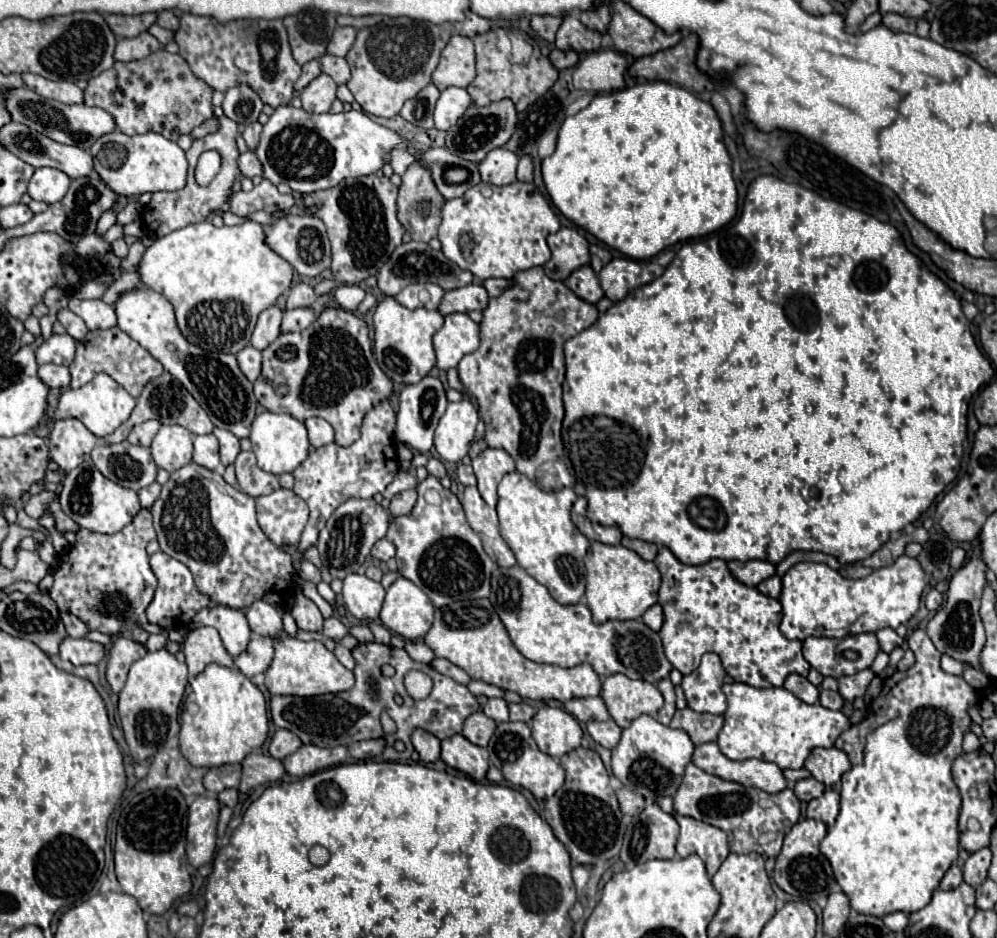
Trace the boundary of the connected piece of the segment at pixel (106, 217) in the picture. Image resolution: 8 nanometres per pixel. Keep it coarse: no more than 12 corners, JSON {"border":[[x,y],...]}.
{"border":[[105,210],[97,224],[97,236],[115,224],[115,210]]}

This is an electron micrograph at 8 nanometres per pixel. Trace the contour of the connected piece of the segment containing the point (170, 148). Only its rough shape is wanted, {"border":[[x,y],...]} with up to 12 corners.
{"border":[[113,130],[91,146],[119,196],[173,192],[187,158],[157,132]]}

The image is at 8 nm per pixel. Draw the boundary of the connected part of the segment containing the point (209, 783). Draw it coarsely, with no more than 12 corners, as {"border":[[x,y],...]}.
{"border":[[215,766],[203,778],[211,794],[237,788],[241,766]]}

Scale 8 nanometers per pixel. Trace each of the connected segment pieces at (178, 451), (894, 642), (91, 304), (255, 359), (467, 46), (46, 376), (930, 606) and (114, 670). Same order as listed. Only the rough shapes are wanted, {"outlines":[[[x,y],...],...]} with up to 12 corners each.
{"outlines":[[[161,426],[151,444],[155,464],[175,472],[191,462],[191,432]],[[893,628],[877,630],[883,652],[903,644],[903,638]],[[79,300],[67,307],[89,330],[117,326],[115,308],[103,300]],[[253,346],[237,354],[243,374],[251,382],[261,374],[261,352]],[[453,36],[433,72],[439,90],[467,88],[475,78],[475,50]],[[39,366],[39,378],[49,388],[71,384],[69,368]],[[931,588],[925,606],[927,610],[939,610],[943,594]],[[119,636],[107,652],[107,682],[121,692],[147,648]]]}

